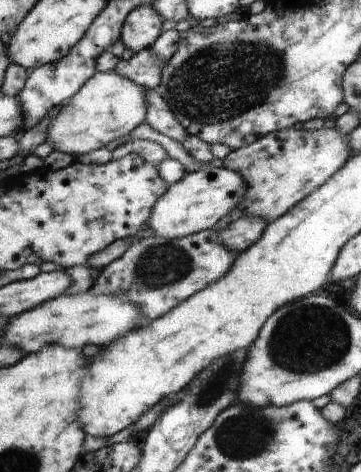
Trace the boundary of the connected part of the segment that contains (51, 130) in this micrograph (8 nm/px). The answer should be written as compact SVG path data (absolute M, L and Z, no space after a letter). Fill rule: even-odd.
M113 71L95 72L75 96L60 108L58 115L50 120L46 128L45 143L51 146L51 152L57 150L78 156L102 146L111 146L113 138L120 140L139 122L143 122L143 118L145 118L145 88Z

